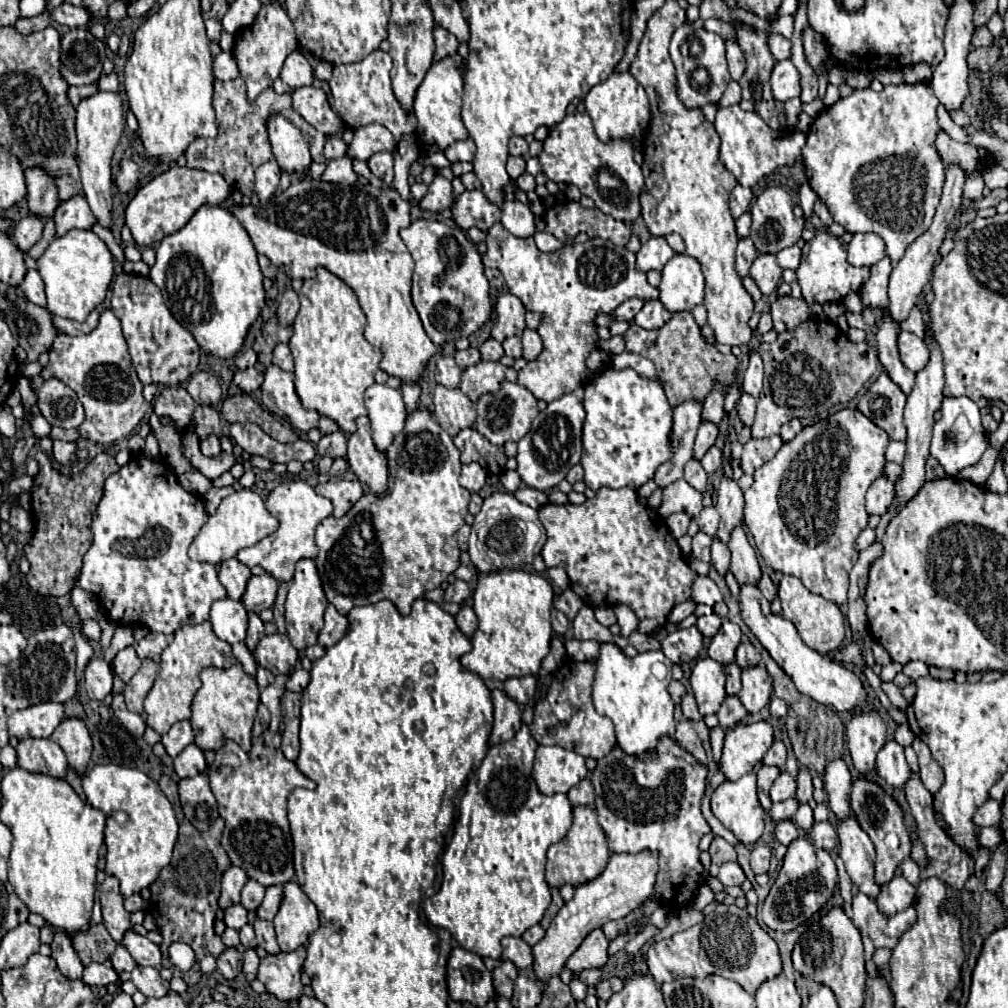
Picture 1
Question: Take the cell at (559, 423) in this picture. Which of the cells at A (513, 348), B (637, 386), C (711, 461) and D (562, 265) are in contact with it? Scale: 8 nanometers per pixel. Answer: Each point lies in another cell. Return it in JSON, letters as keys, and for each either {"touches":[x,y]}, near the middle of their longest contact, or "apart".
{"A":"apart","B":{"touches":[582,428]},"C":"apart","D":{"touches":[560,395]}}

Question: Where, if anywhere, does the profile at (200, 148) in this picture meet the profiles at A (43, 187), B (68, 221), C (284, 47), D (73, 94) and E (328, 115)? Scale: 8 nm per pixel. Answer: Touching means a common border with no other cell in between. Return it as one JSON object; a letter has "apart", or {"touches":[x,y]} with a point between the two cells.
{"A":"apart","B":"apart","C":{"touches":[245,90]},"D":"apart","E":{"touches":[303,118]}}

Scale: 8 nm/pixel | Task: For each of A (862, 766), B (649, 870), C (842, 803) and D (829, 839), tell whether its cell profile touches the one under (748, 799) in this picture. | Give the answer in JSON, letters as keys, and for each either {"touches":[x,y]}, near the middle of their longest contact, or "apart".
{"A":"apart","B":"apart","C":"apart","D":"apart"}

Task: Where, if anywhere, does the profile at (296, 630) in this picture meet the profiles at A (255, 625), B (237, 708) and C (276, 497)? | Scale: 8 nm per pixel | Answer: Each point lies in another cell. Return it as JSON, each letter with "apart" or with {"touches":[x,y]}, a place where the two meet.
{"A":"apart","B":"apart","C":{"touches":[296,563]}}

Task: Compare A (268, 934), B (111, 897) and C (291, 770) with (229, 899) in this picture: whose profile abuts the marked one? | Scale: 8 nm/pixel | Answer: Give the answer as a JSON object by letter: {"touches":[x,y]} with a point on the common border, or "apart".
{"A":"apart","B":"apart","C":{"touches":[242,868]}}

